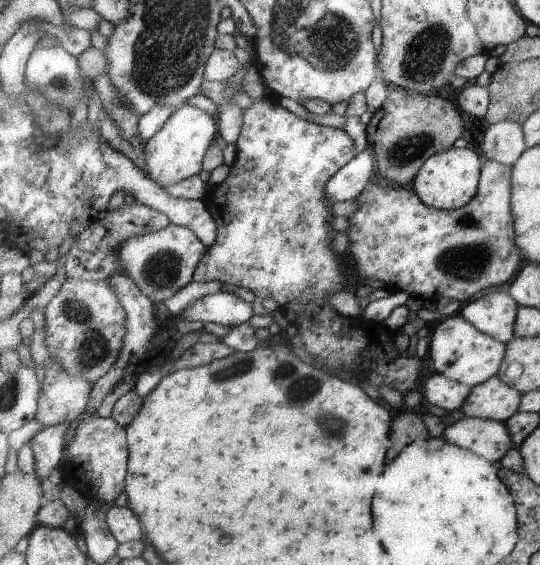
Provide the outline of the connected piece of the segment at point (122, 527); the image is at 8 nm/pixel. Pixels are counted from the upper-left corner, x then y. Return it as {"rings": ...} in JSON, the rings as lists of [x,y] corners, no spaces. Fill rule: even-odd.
{"rings":[[[113,505],[108,510],[106,518],[111,532],[120,545],[144,539],[145,531],[142,528],[142,523],[129,506],[119,508]]]}

